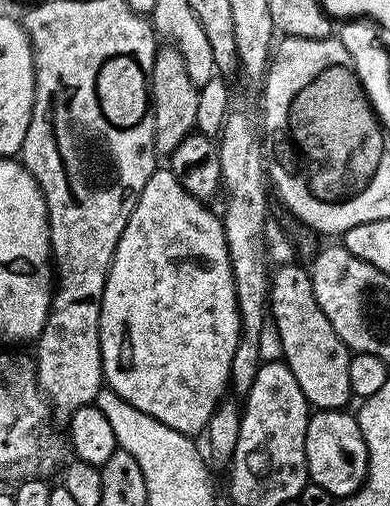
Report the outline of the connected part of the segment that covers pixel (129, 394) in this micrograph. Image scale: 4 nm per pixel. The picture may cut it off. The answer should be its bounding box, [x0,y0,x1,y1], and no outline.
[99,169,241,437]

